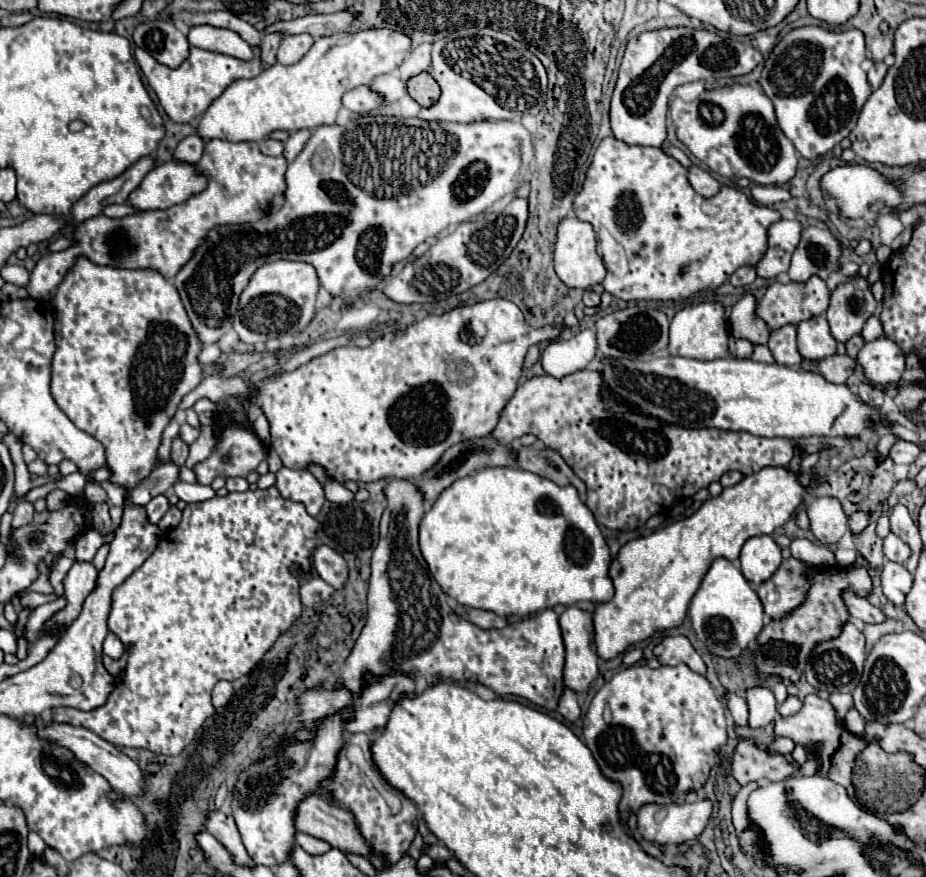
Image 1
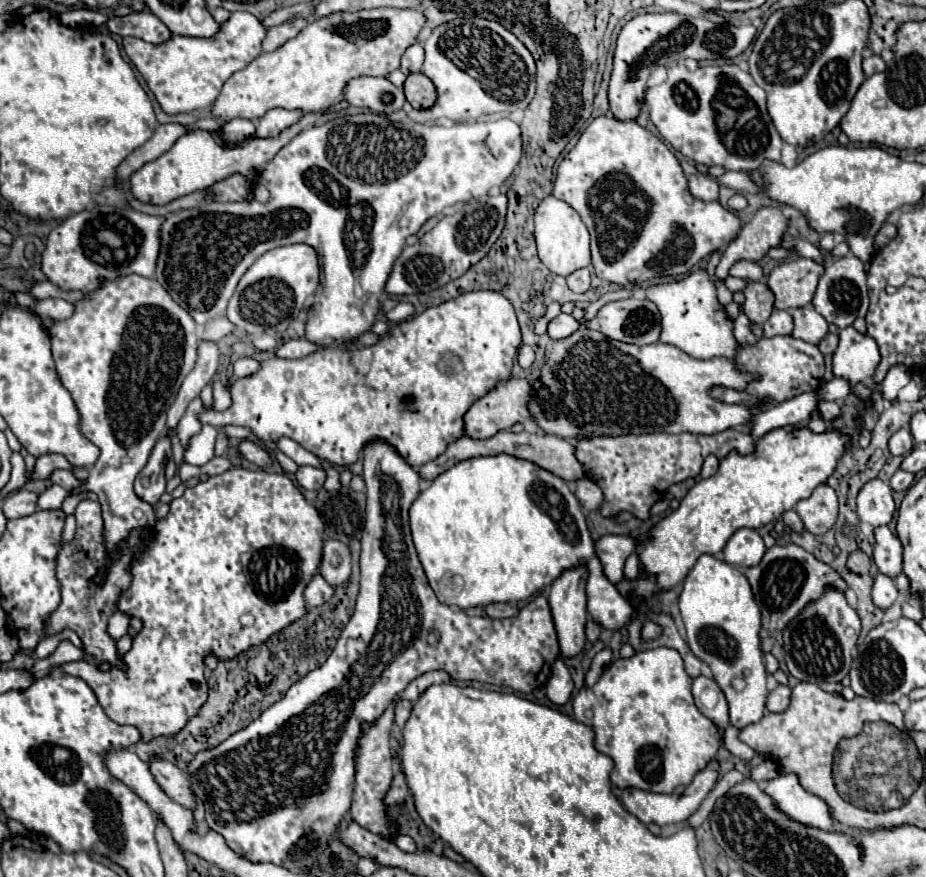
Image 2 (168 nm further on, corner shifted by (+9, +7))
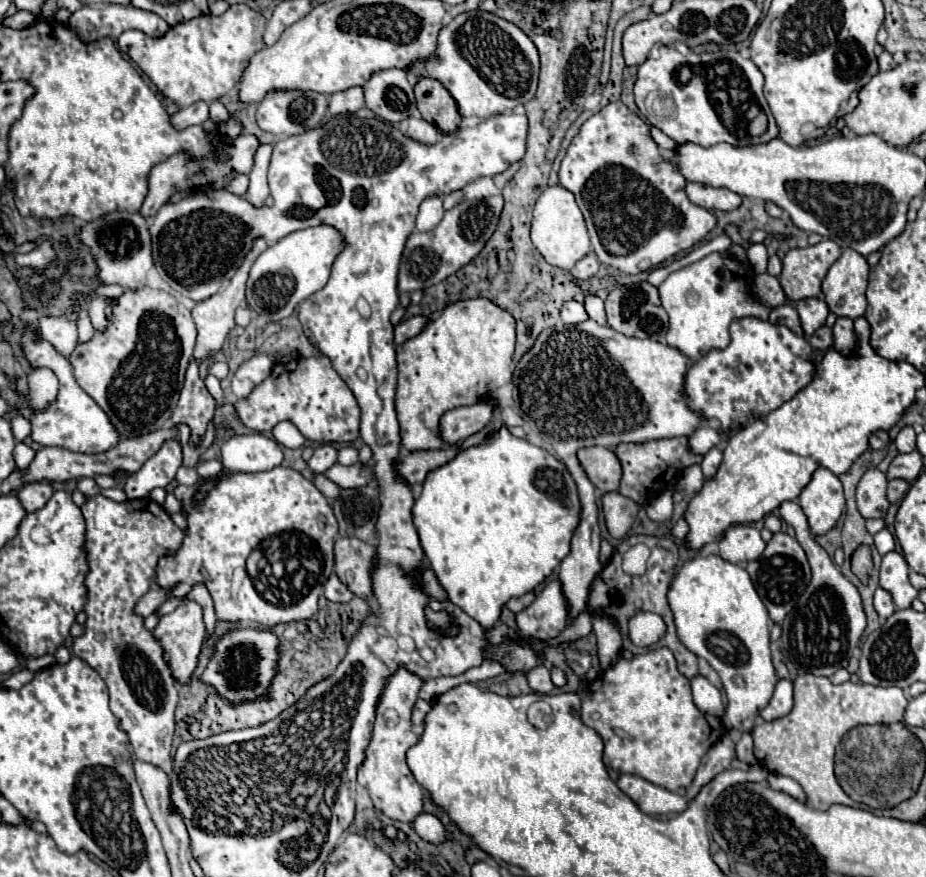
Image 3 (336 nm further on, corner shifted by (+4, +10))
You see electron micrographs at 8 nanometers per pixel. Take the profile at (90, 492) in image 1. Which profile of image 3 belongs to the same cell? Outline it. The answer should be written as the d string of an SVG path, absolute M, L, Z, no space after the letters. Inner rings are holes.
M103 494L91 496L89 502L81 506L85 522L87 522L87 560L89 574L85 578L85 586L89 590L89 600L85 604L85 634L75 638L75 646L89 646L89 666L99 672L109 688L109 706L111 712L119 718L119 728L127 734L135 758L145 762L157 762L167 774L171 766L171 742L175 730L175 708L179 702L177 680L171 674L169 662L165 662L163 646L153 636L153 630L147 630L143 624L143 616L135 612L137 600L149 592L155 584L157 562L161 556L175 554L183 542L183 532L173 524L163 506L159 506L151 498L113 502Z

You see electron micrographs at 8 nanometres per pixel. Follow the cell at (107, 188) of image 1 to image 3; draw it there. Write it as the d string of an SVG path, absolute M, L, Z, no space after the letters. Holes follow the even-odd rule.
M195 102L183 110L179 110L177 114L171 116L173 126L177 126L179 130L183 130L185 126L193 126L193 124L203 124L209 118L209 106L207 102Z

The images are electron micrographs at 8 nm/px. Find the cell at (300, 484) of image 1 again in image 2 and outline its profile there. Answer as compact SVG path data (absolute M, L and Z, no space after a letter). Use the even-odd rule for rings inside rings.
M298 467L296 471L296 481L302 489L306 491L316 491L324 485L326 473L324 469L316 469L316 467Z

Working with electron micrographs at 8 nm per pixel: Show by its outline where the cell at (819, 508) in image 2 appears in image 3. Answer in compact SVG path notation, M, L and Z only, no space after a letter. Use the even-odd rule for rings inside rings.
M817 468L799 494L799 504L809 520L813 536L827 534L845 510L841 480L827 468Z

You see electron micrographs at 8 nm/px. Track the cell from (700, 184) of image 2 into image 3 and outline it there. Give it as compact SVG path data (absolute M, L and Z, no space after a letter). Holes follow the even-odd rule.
M689 182L685 186L685 194L687 198L707 210L735 210L741 206L741 196L727 190L727 188L713 188L713 186L705 186L705 184L697 184L697 182Z

